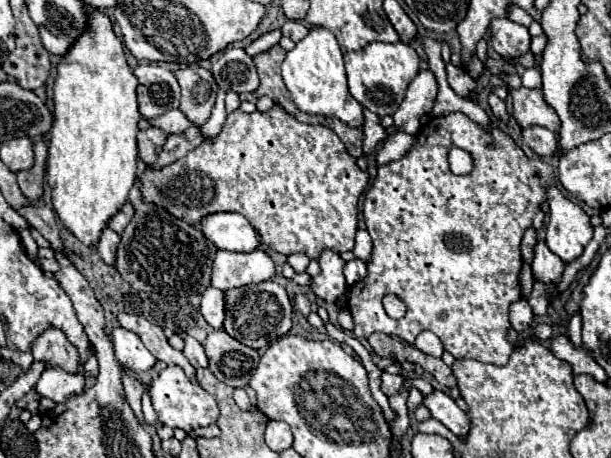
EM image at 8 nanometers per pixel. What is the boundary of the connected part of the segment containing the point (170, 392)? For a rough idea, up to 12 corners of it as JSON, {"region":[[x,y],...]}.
{"region":[[178,365],[150,383],[168,427],[212,425],[218,405]]}

